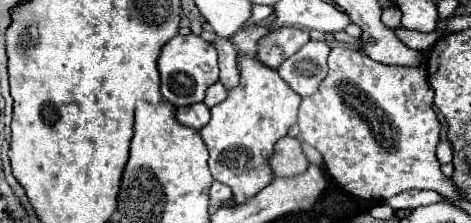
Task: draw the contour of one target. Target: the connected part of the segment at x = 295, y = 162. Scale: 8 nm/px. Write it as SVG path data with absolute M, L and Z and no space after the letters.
M285 136L275 144L273 158L269 160L275 176L295 176L303 174L309 166L303 150L301 150L301 140Z

